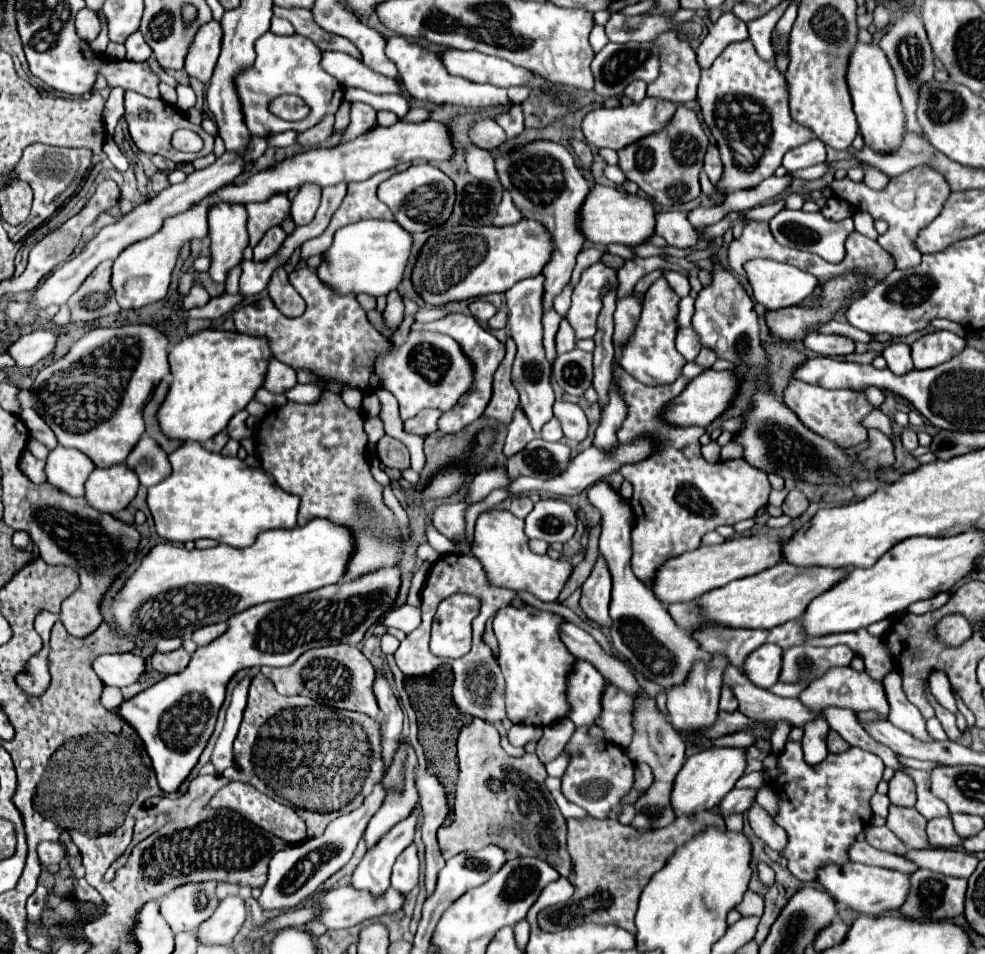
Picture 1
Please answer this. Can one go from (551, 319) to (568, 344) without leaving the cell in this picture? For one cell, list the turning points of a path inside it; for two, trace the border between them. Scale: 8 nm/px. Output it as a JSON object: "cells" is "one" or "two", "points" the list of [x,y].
{"cells":"two","points":[[558,355],[556,353],[555,338],[560,323],[562,322],[562,319]]}

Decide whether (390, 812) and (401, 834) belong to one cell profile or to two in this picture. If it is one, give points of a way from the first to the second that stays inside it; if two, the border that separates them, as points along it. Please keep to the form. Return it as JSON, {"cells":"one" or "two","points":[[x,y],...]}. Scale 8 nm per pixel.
{"cells":"two","points":[[376,846],[377,842],[380,842],[381,838],[389,833],[389,830],[392,830],[399,822],[408,818],[416,808]]}

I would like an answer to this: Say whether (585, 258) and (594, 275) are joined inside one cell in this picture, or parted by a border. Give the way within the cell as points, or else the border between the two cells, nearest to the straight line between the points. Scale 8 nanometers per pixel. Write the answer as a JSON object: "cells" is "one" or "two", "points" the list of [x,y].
{"cells":"two","points":[[573,291],[579,280],[581,280],[583,270],[601,262]]}

